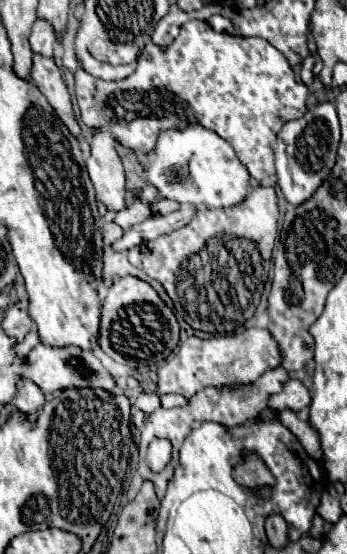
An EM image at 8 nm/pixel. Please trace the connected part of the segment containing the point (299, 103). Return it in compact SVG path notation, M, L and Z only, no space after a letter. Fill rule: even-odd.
M196 19L184 23L180 35L168 47L146 43L138 55L136 71L126 79L102 81L86 73L82 67L76 71L76 99L82 113L80 117L90 129L104 129L112 133L116 141L134 153L148 153L152 151L160 131L168 127L182 129L188 123L200 121L200 125L212 129L234 147L240 163L256 181L274 173L276 135L286 121L298 119L306 113L306 95L308 87L294 79L294 71L286 57L266 39L216 33L206 21Z

